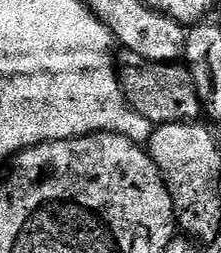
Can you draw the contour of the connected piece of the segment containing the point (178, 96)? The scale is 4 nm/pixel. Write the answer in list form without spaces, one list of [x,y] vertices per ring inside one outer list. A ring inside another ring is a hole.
[[[121,51],[118,56],[118,75],[120,86],[124,89],[124,97],[149,124],[180,126],[185,122],[192,122],[188,120],[201,119],[202,107],[198,90],[190,70],[183,63],[159,64],[149,62],[133,52]]]

